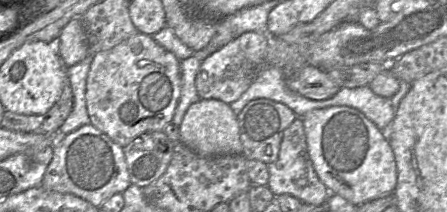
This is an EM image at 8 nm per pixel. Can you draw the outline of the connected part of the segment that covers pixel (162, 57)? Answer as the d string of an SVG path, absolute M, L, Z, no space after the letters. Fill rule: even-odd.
M136 33L117 46L93 54L87 76L86 104L91 124L123 148L136 138L164 131L173 119L182 90L180 60L151 36Z

